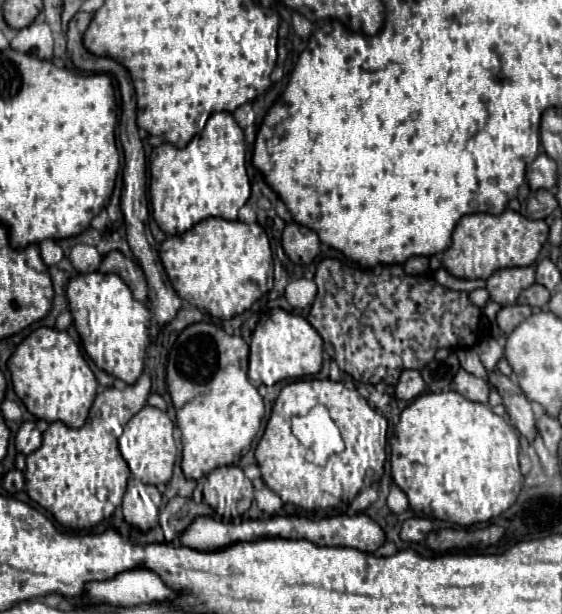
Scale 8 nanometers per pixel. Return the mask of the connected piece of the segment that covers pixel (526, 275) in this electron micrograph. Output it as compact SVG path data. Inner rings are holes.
M510 267L496 271L488 281L486 289L492 297L492 301L500 305L514 305L520 291L534 285L536 281L536 271L534 267Z

